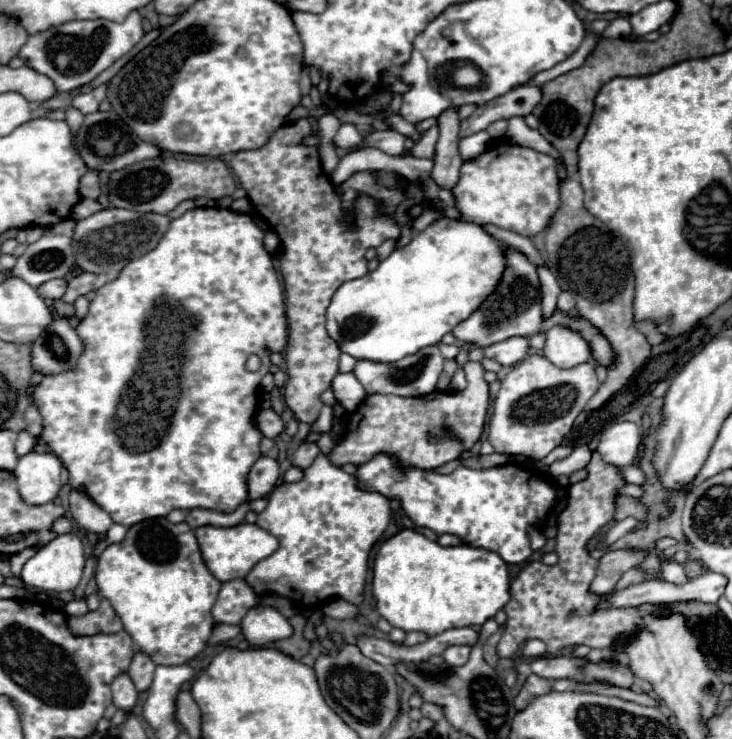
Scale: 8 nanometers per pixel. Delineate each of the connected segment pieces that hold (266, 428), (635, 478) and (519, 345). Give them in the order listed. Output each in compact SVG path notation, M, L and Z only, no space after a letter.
M272 408L260 410L258 416L256 416L256 422L258 422L260 432L268 438L276 438L284 430L284 422L282 422L280 414L276 414Z
M634 464L624 466L624 468L618 468L618 472L620 472L622 480L624 480L624 482L630 482L630 484L642 484L642 480L644 480L642 470L640 470L640 468L636 468Z
M508 338L502 342L496 342L492 346L486 346L484 350L486 358L496 360L502 366L514 366L520 362L528 352L528 340L526 338Z

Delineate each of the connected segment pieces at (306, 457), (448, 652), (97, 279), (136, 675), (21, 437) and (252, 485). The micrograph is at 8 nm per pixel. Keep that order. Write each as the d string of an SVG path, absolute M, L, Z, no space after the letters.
M304 442L304 444L300 444L298 450L292 454L290 464L296 466L296 468L300 468L300 470L306 470L306 468L312 464L312 460L318 456L318 452L320 452L320 448L318 448L316 444Z
M452 646L452 648L446 648L442 658L450 664L450 666L460 666L460 664L466 664L468 662L468 656L470 656L470 648L464 648L464 646Z
M84 272L80 276L76 276L74 280L70 280L68 284L68 290L64 294L64 302L74 302L78 296L84 296L88 294L90 290L98 290L100 286L104 286L108 282L108 276L106 274L90 274L90 272Z
M142 652L134 654L130 670L128 670L128 676L132 678L132 682L134 682L134 686L136 686L138 692L146 692L150 688L154 668L156 668L156 664L148 656L144 656Z
M22 430L18 434L18 440L16 440L16 454L24 456L24 454L28 454L32 450L34 450L34 438L26 430Z
M262 456L250 470L248 474L248 492L250 492L250 500L256 498L264 498L272 492L272 488L278 484L278 462L274 458Z

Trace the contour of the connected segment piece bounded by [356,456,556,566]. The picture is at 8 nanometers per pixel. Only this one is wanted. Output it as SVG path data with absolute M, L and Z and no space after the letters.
M374 456L358 466L356 478L364 490L376 490L386 498L398 498L416 526L430 528L436 534L454 534L468 546L490 550L506 564L518 566L526 564L532 556L528 528L550 510L550 490L552 502L556 498L554 484L548 476L536 472L534 492L534 474L514 462L480 470L458 466L452 474L436 474L418 468L400 472L392 456Z

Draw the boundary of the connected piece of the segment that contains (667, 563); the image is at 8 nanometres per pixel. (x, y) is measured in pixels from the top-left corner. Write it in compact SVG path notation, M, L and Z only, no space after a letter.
M660 560L660 566L662 566L662 578L672 582L672 584L684 584L688 578L684 574L684 568L678 564L678 562L672 562L672 560Z

